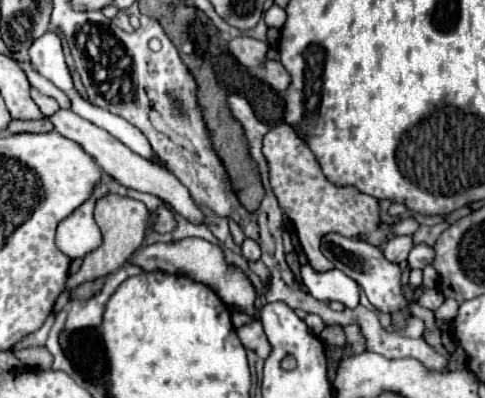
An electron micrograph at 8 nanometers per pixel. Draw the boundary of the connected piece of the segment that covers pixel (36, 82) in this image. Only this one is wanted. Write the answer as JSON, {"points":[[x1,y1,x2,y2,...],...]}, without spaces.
{"points":[[29,61,18,62,19,66,26,73,29,83,32,87,39,90,42,94,53,97,57,100,60,108,70,109,71,103,68,97,50,81,41,76,31,66]]}

